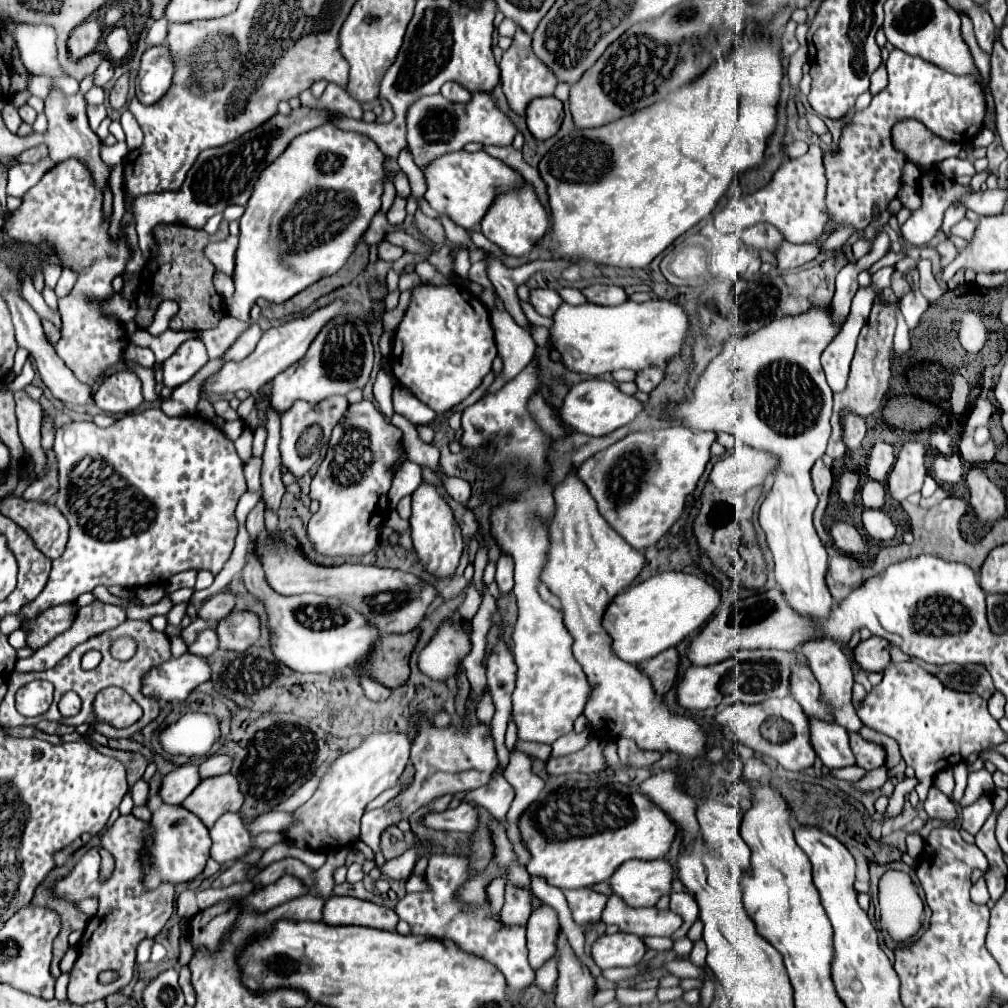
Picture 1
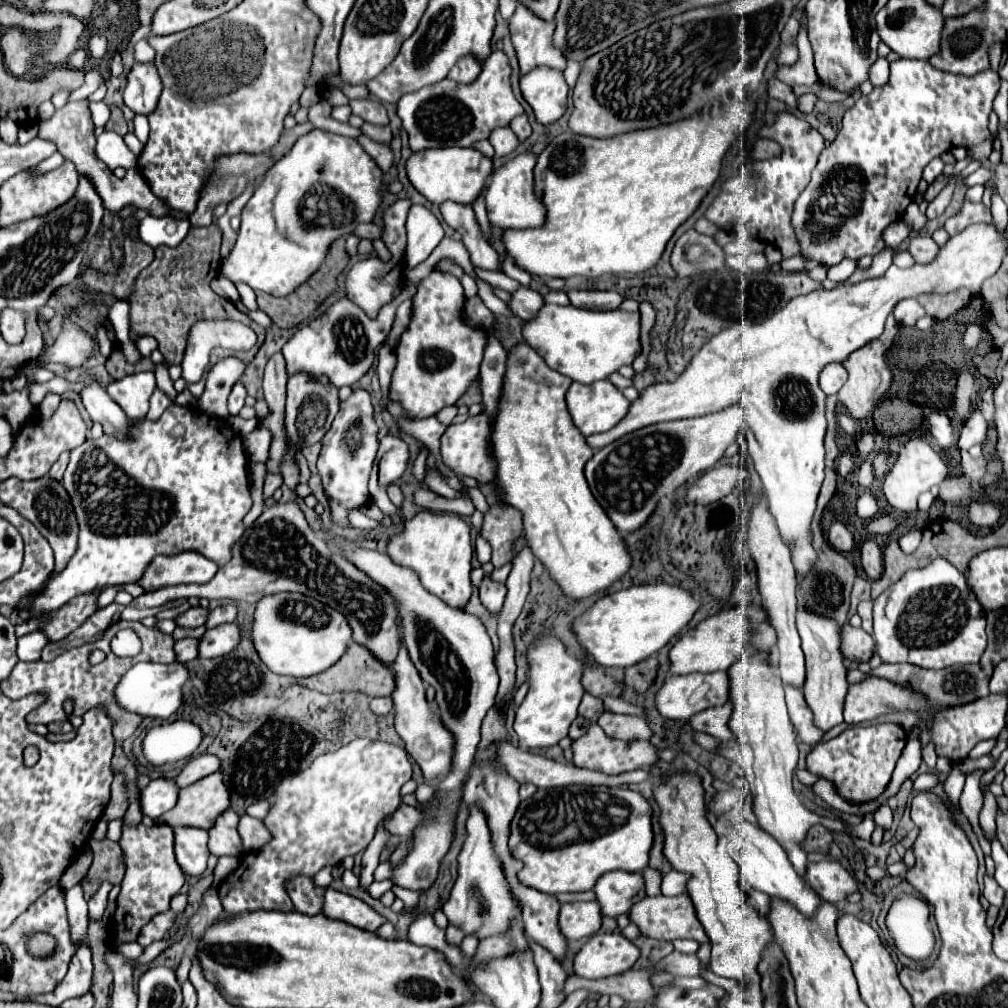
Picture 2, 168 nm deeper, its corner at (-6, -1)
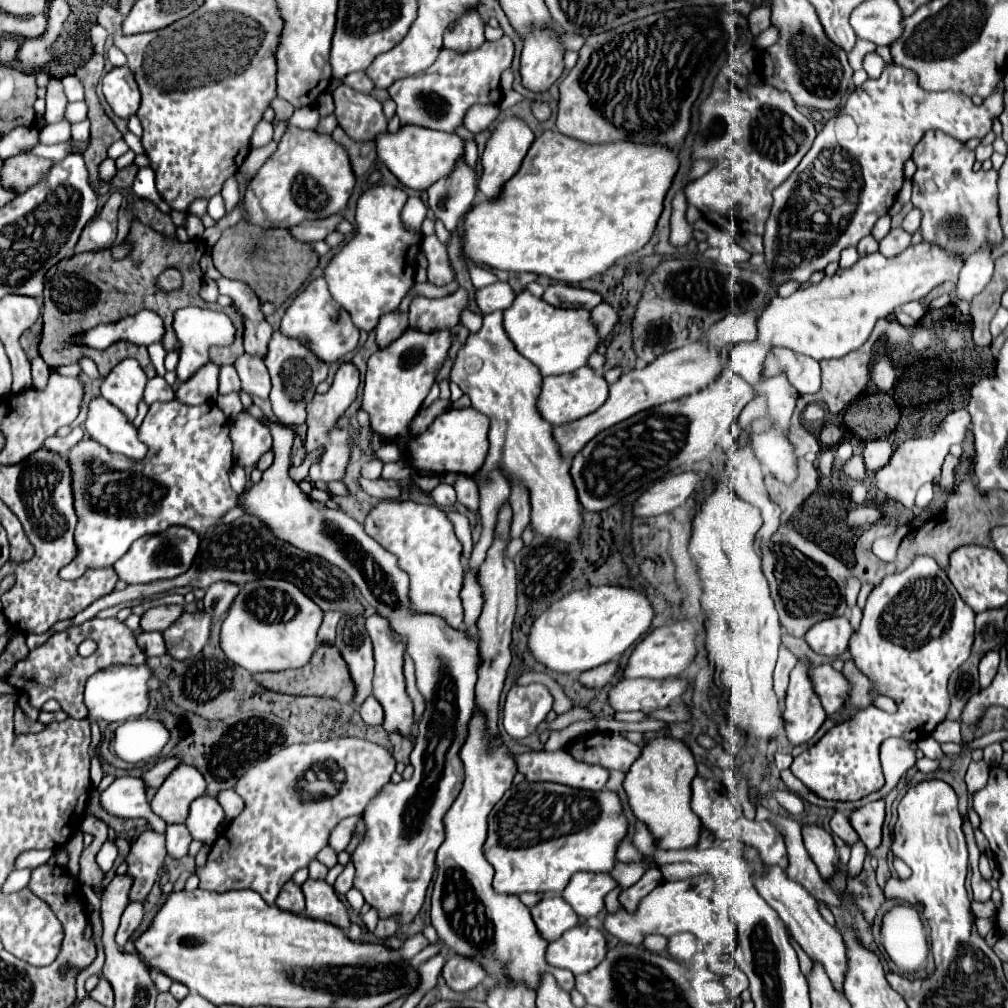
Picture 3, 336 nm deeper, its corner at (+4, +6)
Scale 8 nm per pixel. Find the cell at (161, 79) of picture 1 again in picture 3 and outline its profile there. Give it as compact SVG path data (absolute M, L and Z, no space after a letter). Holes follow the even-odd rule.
M128 66L112 68L106 74L102 80L102 92L106 96L106 102L112 106L112 110L122 118L136 114L142 100L138 82L132 76L132 70L128 70Z

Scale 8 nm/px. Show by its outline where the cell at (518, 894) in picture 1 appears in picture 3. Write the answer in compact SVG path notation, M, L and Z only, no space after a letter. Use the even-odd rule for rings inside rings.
M448 954L442 976L452 990L464 992L480 984L486 978L486 970L480 966L480 962L476 962L476 958L460 958L458 954Z

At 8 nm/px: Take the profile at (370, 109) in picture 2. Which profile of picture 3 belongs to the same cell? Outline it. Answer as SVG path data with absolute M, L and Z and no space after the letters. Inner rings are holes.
M338 86L334 92L336 118L338 124L354 140L372 140L378 134L386 132L386 118L382 114L382 104L370 94L356 92L350 86Z

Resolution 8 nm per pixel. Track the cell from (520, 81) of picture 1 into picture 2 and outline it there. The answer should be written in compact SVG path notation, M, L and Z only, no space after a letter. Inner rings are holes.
M520 3L508 23L522 75L538 65L566 69L566 57L552 41L556 21L544 21Z

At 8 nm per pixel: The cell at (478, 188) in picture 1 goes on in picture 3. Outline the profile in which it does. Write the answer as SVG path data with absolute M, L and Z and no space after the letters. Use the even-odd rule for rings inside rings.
M402 126L396 134L380 134L376 136L378 158L390 168L390 172L412 190L428 190L440 178L452 174L456 164L464 158L464 140L458 134L418 128L418 126Z

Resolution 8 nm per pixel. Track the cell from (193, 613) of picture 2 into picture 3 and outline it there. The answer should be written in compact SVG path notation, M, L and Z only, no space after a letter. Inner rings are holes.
M156 606L150 608L144 616L142 616L142 630L144 632L152 632L152 630L166 630L168 626L172 626L172 622L176 622L176 618L180 618L180 614L184 614L184 606Z

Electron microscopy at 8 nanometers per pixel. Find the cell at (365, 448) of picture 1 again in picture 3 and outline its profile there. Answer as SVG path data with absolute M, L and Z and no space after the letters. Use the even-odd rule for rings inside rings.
M342 364L334 376L334 384L326 394L318 394L310 404L308 404L308 434L306 434L306 454L312 454L314 450L322 448L322 456L316 464L310 466L310 480L342 480L346 476L346 468L350 462L350 454L352 454L352 442L350 442L350 434L346 430L340 430L338 420L342 418L342 414L348 410L348 406L356 400L358 394L358 386L360 386L360 372L354 364Z

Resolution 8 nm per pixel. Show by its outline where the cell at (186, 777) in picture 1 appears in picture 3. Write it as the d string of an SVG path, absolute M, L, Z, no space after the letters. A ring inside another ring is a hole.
M136 776L116 778L102 792L100 802L112 816L144 818L144 820L148 820L152 830L156 830L156 832L166 830L166 824L150 810L150 804L146 800L146 786L144 786L142 778L136 778Z

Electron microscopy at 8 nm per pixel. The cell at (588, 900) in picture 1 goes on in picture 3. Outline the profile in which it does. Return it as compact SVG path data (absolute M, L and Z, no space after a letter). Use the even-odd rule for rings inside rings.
M560 896L542 898L532 908L532 918L534 918L534 924L536 924L538 932L550 942L560 938L566 930L570 930L578 924L576 912Z

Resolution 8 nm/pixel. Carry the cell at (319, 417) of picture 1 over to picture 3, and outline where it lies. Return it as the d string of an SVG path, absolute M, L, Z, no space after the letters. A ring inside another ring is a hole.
M280 332L272 334L264 364L272 378L270 402L272 402L272 410L278 418L278 422L280 424L304 424L306 406L316 396L316 386L326 380L328 364L318 360L306 346L300 346L298 340L284 338Z

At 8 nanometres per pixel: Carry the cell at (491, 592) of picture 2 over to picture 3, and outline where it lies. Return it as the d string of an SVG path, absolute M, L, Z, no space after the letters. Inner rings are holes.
M492 472L488 484L480 486L480 516L482 516L484 530L482 530L478 544L474 544L472 558L468 560L468 568L474 572L478 572L480 564L486 558L486 550L490 548L492 538L494 538L494 528L496 528L500 504L508 502L508 494L510 494L508 480L500 472Z

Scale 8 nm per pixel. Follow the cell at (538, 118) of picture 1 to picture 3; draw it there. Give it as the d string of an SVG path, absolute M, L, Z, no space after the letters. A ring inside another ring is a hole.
M538 30L524 40L520 56L520 76L524 88L534 94L544 94L562 74L564 50L556 40L556 34Z

